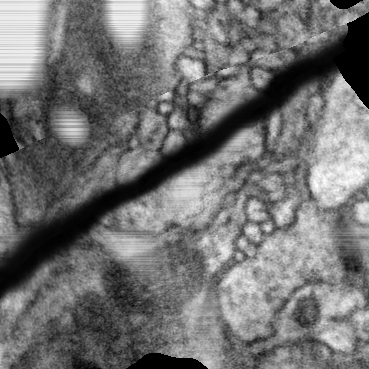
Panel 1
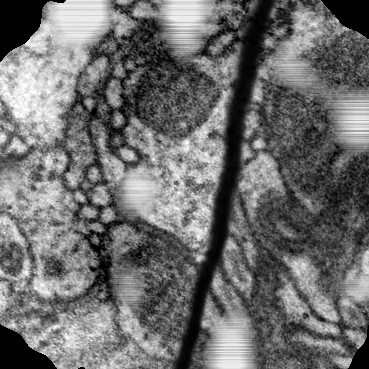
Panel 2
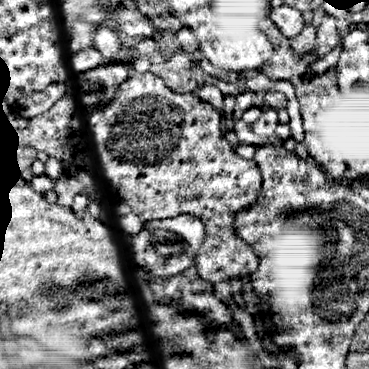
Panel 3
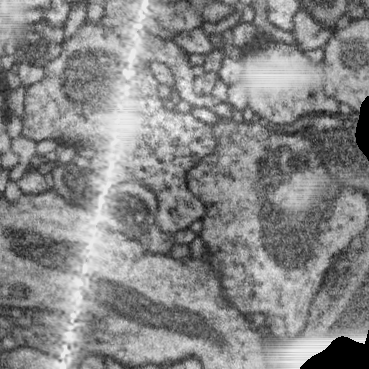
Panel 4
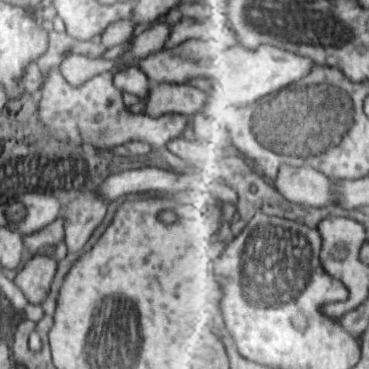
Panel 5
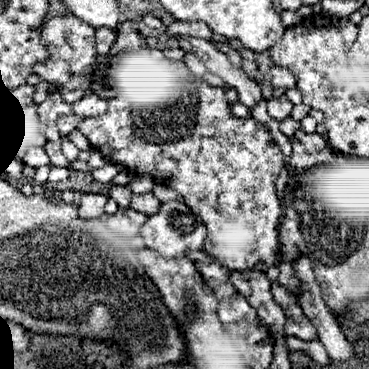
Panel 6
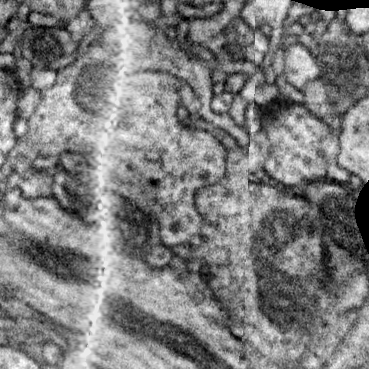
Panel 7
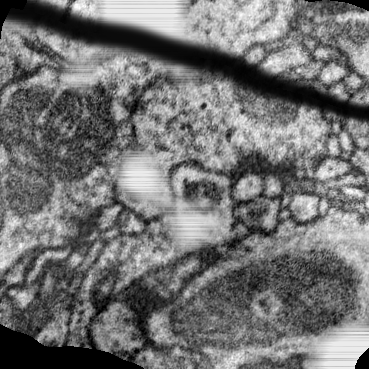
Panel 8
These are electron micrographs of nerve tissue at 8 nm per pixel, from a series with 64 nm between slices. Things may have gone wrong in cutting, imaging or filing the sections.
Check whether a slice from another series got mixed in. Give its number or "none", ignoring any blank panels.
5

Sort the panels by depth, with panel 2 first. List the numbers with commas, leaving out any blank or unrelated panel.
2, 6, 1, 8, 3, 4, 7

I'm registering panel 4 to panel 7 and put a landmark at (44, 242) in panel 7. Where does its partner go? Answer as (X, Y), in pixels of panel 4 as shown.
(50, 239)

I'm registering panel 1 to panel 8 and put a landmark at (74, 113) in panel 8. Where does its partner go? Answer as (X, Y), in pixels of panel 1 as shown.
(174, 285)

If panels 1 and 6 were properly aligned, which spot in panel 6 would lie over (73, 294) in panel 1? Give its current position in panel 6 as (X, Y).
(340, 296)

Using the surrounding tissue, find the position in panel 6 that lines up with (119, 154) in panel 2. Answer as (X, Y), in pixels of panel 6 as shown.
(239, 98)

